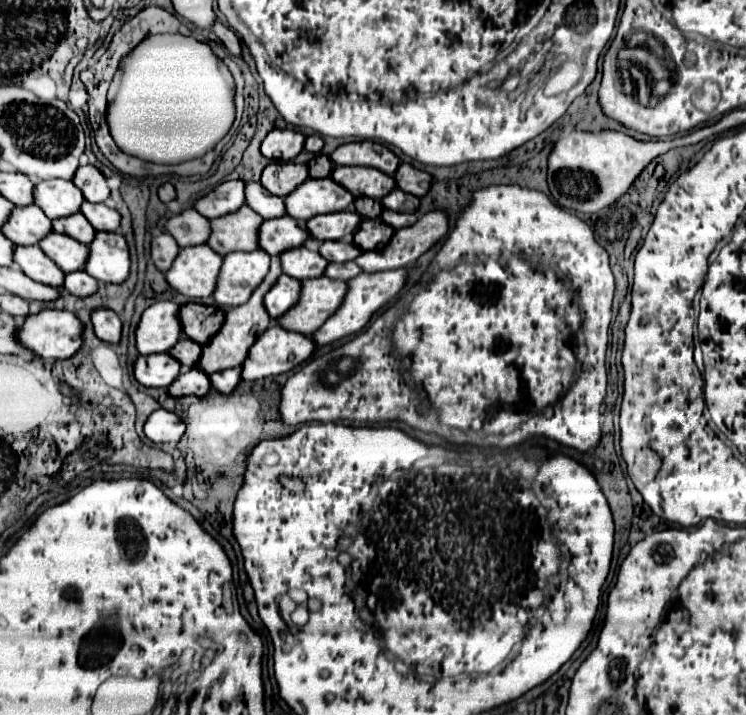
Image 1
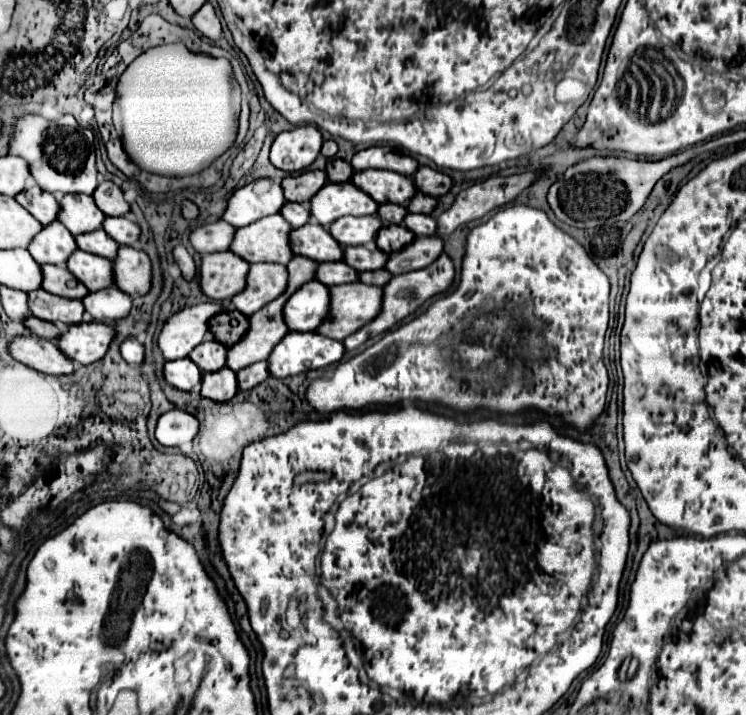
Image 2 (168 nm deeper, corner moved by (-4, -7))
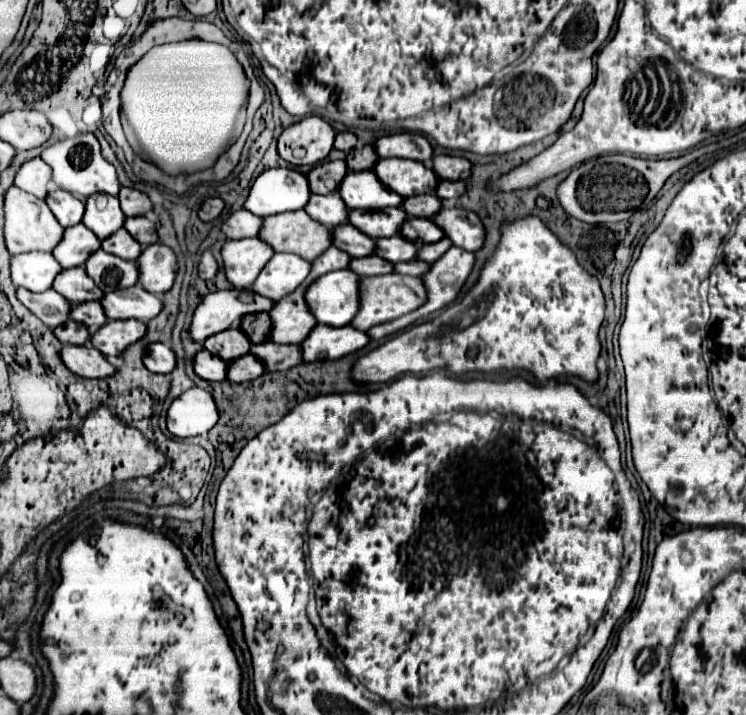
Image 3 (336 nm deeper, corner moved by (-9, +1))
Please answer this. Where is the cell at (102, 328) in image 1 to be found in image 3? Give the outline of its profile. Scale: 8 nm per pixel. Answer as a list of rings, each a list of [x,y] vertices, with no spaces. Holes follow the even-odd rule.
[[[154,343],[150,345],[150,351],[144,355],[144,365],[152,373],[172,373],[176,369],[176,355],[170,347]]]

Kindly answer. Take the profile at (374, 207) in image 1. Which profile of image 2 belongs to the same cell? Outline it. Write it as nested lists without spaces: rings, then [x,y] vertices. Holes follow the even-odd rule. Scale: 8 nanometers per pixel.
[[[383,203],[383,205],[379,205],[377,215],[381,217],[383,225],[401,225],[403,223],[403,217],[407,215],[407,209],[403,205]]]

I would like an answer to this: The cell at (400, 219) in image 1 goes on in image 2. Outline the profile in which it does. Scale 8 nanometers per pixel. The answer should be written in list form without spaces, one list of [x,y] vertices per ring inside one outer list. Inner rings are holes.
[[[407,215],[403,225],[415,235],[433,235],[437,229],[437,223],[431,215]]]

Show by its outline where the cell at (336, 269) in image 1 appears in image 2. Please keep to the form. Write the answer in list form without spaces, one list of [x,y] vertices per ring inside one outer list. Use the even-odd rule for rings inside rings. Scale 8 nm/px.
[[[385,269],[363,271],[363,273],[359,273],[359,281],[361,281],[361,283],[367,283],[367,285],[379,285],[379,287],[383,287],[391,277],[393,277],[393,275],[387,273]]]

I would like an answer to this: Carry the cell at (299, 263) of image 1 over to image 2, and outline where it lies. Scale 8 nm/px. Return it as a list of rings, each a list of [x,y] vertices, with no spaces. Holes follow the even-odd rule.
[[[333,261],[333,263],[321,263],[317,267],[315,279],[321,281],[323,285],[341,285],[341,283],[353,283],[357,281],[357,271],[345,265],[343,261]]]

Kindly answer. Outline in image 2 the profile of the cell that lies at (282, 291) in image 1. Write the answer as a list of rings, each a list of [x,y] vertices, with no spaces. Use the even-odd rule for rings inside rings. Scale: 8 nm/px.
[[[319,281],[301,285],[285,303],[283,317],[291,331],[315,331],[329,315],[329,287]]]

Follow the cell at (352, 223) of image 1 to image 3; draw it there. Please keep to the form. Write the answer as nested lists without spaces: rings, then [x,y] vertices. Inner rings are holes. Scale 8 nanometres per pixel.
[[[388,207],[388,209],[380,209],[380,211],[354,209],[354,211],[350,211],[350,217],[348,217],[348,221],[352,225],[356,225],[358,229],[362,229],[362,233],[366,233],[374,239],[392,237],[392,235],[400,233],[406,219],[408,219],[408,215],[402,207]]]

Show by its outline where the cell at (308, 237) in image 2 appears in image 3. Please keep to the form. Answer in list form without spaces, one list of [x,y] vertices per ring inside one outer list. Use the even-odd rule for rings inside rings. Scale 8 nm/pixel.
[[[346,223],[334,229],[334,245],[352,257],[370,257],[376,253],[376,239],[366,237],[360,229]]]

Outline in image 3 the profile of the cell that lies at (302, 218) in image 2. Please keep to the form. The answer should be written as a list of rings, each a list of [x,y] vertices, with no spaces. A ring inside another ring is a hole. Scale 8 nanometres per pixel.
[[[330,193],[330,195],[312,195],[308,205],[306,205],[306,213],[320,221],[322,225],[328,225],[328,227],[338,227],[338,225],[344,225],[346,223],[346,213],[348,213],[348,207],[346,203],[342,201],[340,193]]]

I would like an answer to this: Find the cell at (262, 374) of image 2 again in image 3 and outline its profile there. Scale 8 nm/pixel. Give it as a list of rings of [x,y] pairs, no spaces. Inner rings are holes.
[[[272,341],[252,345],[254,355],[264,357],[268,371],[284,371],[302,363],[302,347],[300,345],[278,345]]]

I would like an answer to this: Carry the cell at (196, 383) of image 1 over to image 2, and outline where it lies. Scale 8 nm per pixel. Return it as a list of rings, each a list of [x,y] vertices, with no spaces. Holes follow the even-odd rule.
[[[219,369],[213,373],[203,373],[201,397],[225,403],[237,393],[237,377],[231,369]]]

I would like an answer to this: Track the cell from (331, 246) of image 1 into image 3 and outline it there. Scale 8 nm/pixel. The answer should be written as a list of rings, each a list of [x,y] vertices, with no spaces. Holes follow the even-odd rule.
[[[402,235],[378,239],[378,249],[376,255],[384,257],[390,263],[400,263],[400,261],[412,261],[416,259],[418,247],[412,241],[406,241]]]

